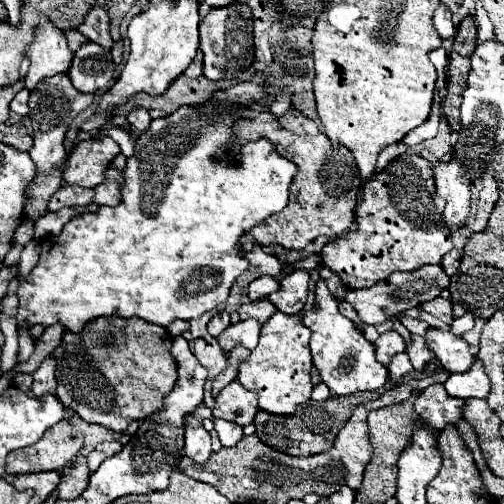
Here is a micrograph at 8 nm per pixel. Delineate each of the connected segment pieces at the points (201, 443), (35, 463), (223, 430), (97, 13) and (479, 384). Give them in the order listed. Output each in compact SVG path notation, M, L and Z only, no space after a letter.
M184 425L184 453L186 457L194 459L196 463L206 463L212 447L210 447L210 433L200 425L200 427L192 427L192 425Z
M70 421L46 429L44 437L30 447L16 449L8 455L8 475L36 473L36 471L58 471L62 469L82 447L84 437Z
M212 419L212 421L214 421L214 429L218 431L222 447L232 447L242 439L242 427L238 423L226 419Z
M100 7L92 9L88 13L88 17L84 19L84 23L80 25L80 33L84 33L92 43L98 43L106 51L110 51L110 47L112 47L112 39L110 39L108 31L110 31L108 13Z
M476 357L472 369L468 369L466 373L452 373L448 381L444 383L444 387L452 397L460 397L460 399L482 397L484 399L490 393L490 379L486 375L484 363Z

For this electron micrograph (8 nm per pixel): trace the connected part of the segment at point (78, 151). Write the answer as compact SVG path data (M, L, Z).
M90 137L80 141L68 155L64 169L66 185L96 187L104 181L104 173L112 159L120 153L120 147L110 137Z

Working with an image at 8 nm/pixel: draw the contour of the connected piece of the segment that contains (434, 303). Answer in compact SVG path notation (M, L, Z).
M436 297L432 301L426 301L422 307L424 307L426 313L434 315L436 319L440 319L440 321L444 321L448 325L452 323L452 303L450 301L446 301L442 297Z

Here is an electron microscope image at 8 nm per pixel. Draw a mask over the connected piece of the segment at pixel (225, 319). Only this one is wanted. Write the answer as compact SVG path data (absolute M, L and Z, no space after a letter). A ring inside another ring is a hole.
M220 309L220 311L210 319L210 323L208 323L208 333L212 333L212 337L218 337L228 325L230 325L230 315L228 315L224 309Z

